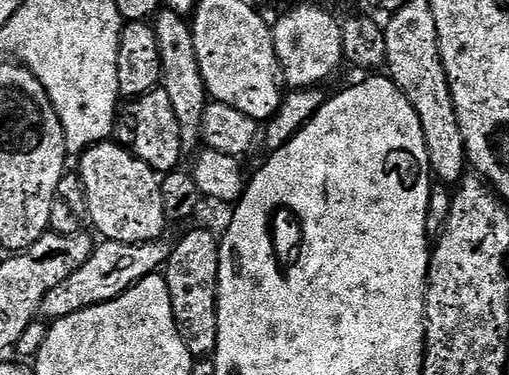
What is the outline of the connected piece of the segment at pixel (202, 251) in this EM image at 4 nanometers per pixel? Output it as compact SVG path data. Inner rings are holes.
M194 229L179 239L164 268L178 330L198 359L209 358L218 348L218 273L223 264L217 239L206 229Z

